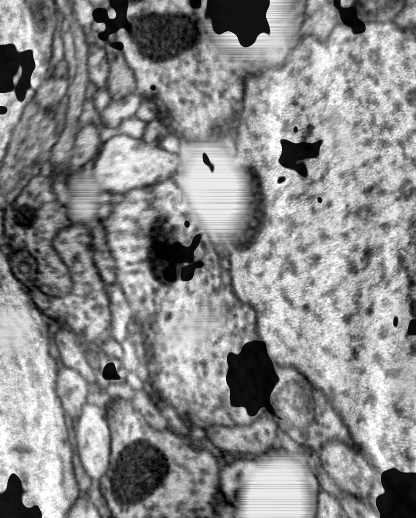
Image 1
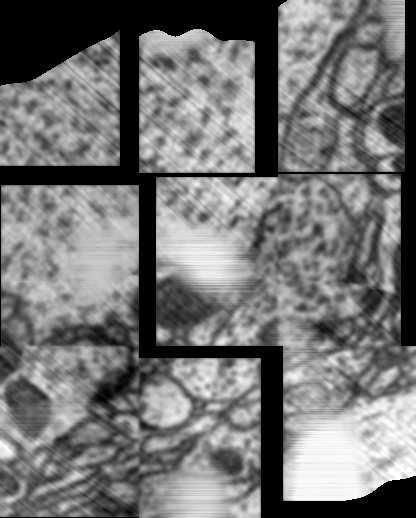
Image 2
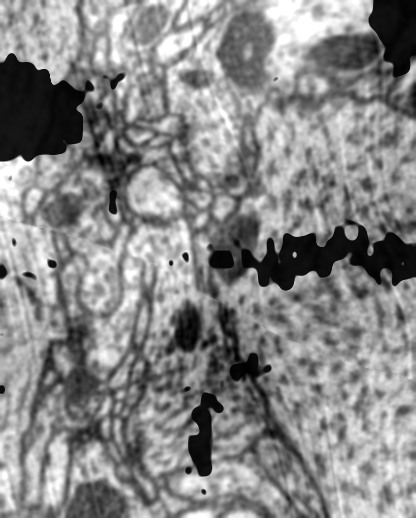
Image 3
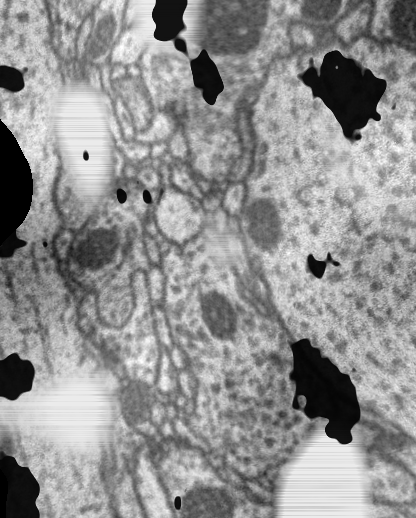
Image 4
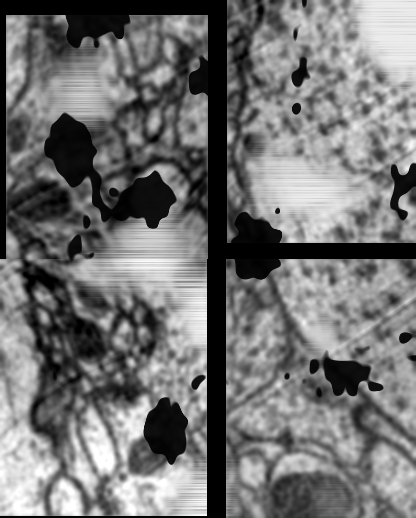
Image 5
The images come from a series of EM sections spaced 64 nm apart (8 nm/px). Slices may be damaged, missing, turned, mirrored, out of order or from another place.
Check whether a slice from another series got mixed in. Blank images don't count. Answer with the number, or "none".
none

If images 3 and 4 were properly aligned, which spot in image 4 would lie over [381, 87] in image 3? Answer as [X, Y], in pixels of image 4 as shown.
[356, 31]

